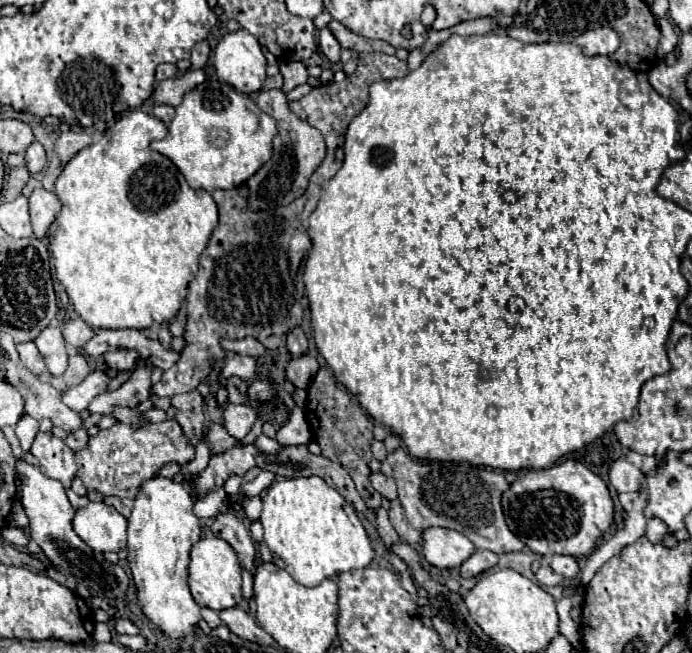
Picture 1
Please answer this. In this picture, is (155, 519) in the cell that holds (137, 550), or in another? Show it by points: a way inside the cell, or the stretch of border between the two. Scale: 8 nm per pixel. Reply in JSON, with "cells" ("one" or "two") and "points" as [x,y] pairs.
{"cells":"one","points":[[141,552]]}

